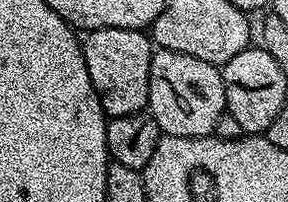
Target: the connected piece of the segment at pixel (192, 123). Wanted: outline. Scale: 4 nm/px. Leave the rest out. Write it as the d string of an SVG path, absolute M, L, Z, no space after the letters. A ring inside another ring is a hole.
M155 49L150 61L148 113L156 120L163 135L171 134L177 138L211 137L217 121L226 113L221 69L184 52Z

